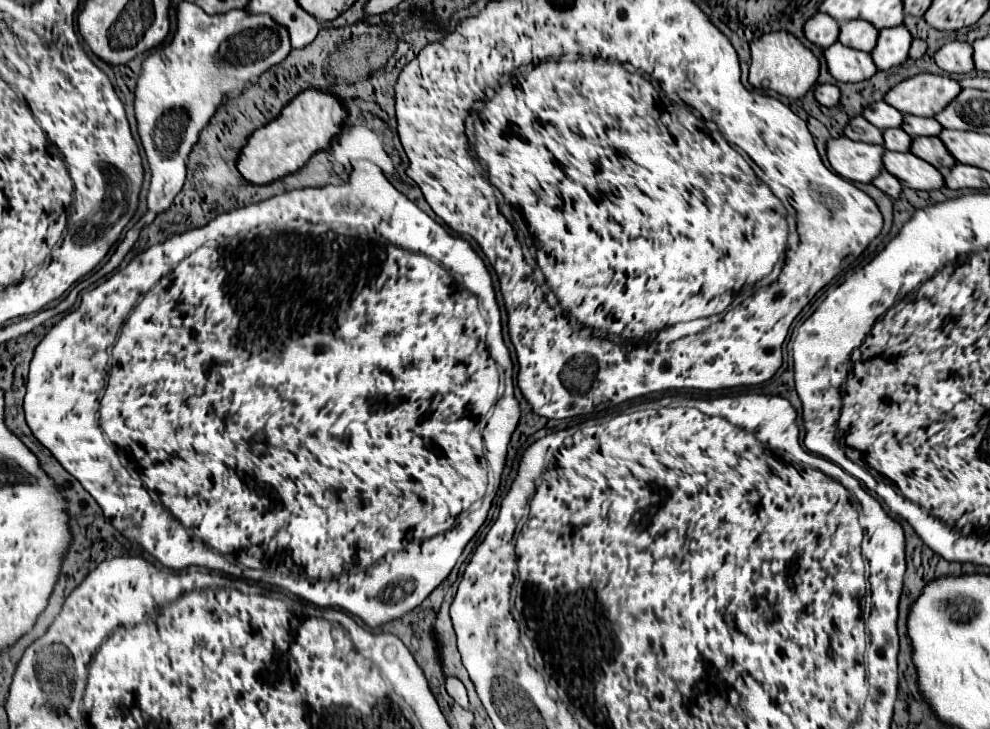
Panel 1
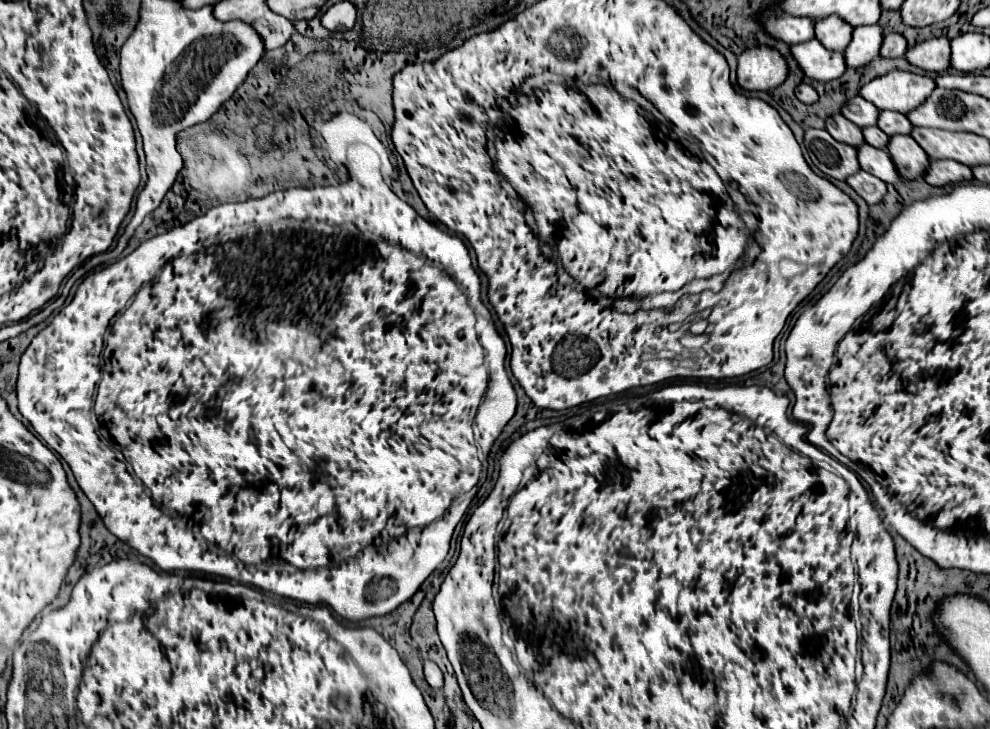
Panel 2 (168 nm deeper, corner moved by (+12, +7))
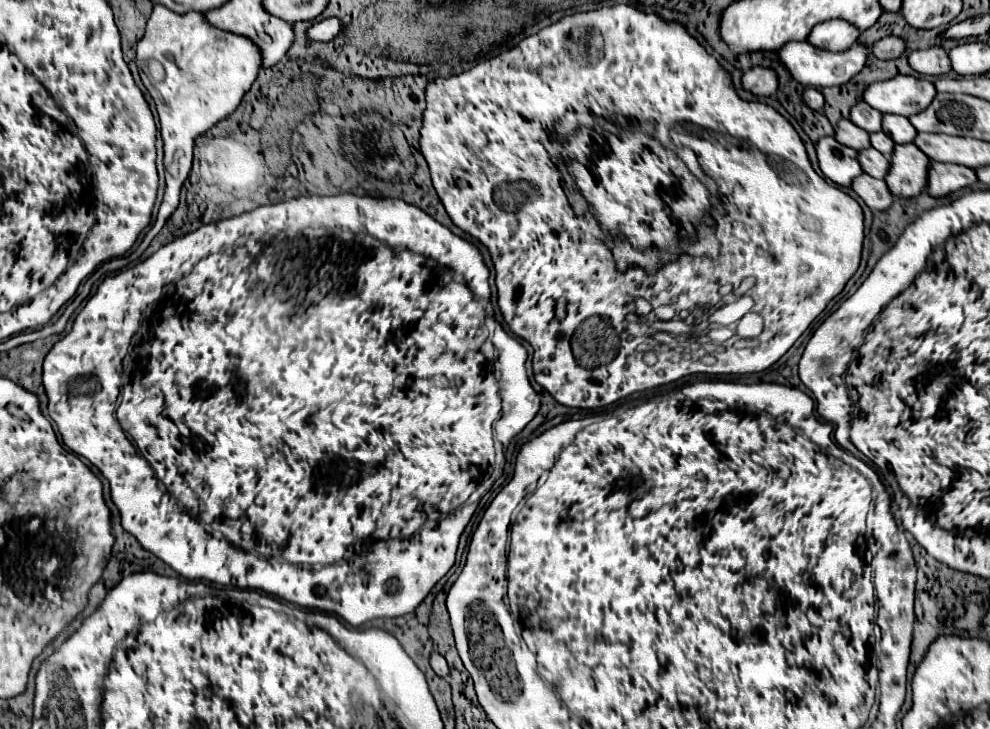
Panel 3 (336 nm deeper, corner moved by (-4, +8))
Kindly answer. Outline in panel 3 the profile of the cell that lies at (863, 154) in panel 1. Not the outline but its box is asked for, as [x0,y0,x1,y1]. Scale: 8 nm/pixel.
[816,137,862,187]

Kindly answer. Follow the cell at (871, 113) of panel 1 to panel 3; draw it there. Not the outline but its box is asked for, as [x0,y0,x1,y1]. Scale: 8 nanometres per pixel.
[850,101,882,133]

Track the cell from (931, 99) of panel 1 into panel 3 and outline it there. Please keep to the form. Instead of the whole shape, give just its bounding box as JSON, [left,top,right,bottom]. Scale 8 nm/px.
[864,75,936,115]

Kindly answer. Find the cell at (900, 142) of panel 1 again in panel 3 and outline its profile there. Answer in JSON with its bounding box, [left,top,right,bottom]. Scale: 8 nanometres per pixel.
[870,131,894,157]

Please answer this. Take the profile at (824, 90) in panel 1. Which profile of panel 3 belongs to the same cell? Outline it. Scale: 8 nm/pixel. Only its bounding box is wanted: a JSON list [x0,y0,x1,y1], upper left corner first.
[804,87,824,111]

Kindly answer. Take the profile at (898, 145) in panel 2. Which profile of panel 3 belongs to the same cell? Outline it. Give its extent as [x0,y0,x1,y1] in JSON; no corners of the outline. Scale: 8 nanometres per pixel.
[886,143,928,197]

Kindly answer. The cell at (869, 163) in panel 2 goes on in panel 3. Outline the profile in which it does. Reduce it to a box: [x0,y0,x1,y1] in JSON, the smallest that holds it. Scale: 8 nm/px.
[858,147,890,179]

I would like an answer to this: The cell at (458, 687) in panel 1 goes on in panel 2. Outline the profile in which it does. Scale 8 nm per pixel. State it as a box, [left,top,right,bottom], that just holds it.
[424,660,444,688]

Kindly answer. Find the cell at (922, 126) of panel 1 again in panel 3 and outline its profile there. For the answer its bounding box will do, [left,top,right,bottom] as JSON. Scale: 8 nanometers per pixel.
[882,115,918,143]

